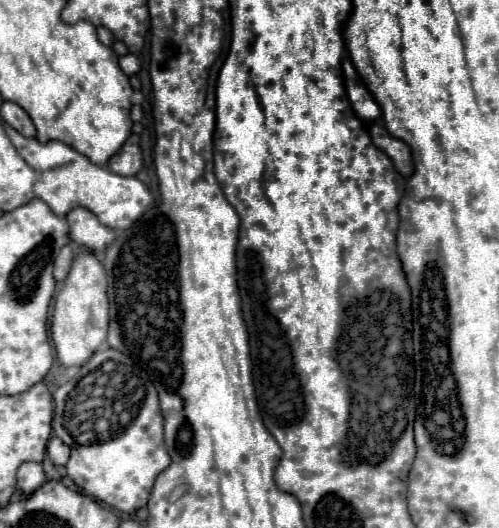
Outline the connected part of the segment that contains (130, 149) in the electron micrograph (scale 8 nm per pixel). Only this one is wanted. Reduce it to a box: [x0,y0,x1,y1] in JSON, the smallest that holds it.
[108,135,142,175]

